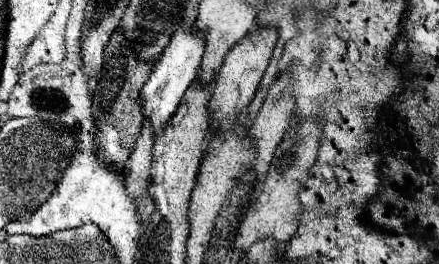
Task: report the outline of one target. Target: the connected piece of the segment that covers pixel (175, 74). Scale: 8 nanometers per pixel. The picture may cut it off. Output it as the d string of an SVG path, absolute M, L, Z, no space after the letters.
M176 29L174 35L170 37L170 43L164 49L162 57L154 65L150 79L142 89L142 105L144 105L144 117L148 117L152 121L152 127L154 127L156 135L164 129L164 125L168 123L168 117L172 115L172 111L176 111L176 107L180 105L180 99L182 99L184 91L194 83L194 79L200 71L204 45L206 45L204 31Z

